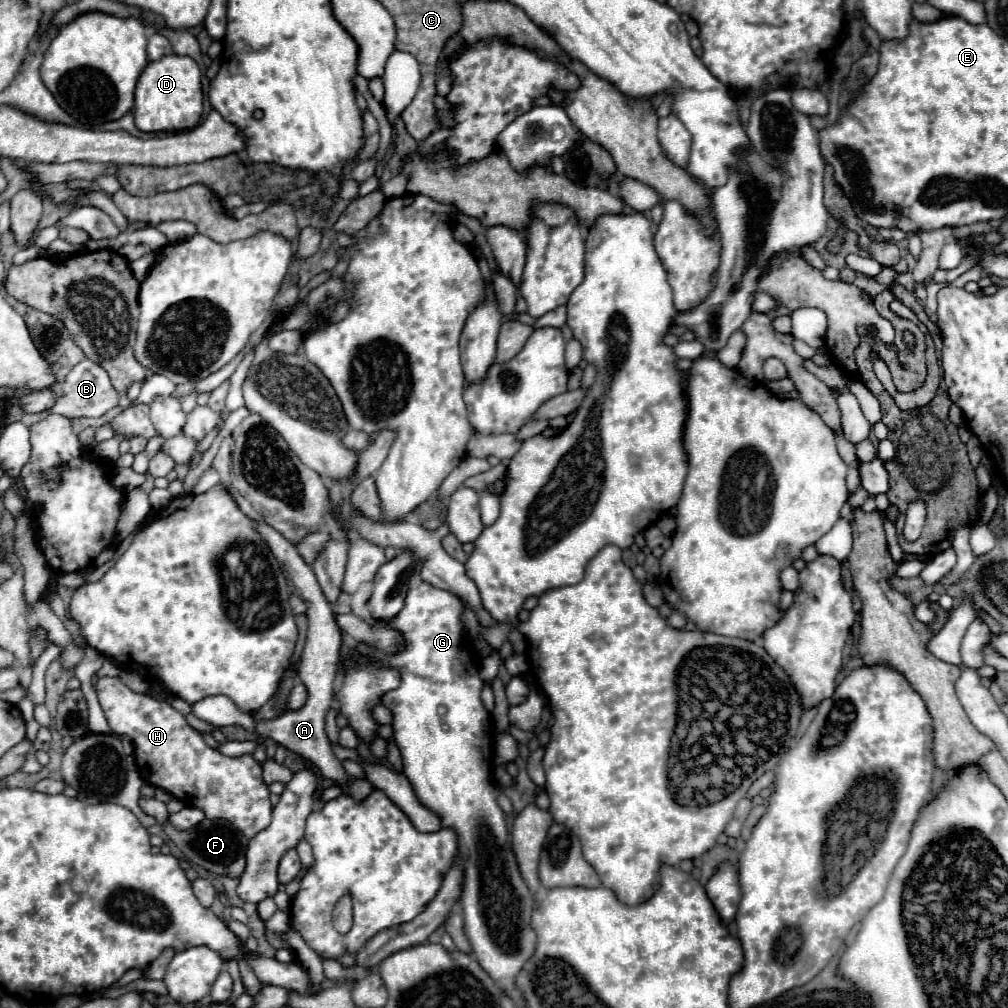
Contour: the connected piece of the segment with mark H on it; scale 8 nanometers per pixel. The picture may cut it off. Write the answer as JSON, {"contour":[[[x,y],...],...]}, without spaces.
{"contour":[[[99,678],[95,690],[99,696],[99,704],[111,726],[111,732],[131,738],[131,742],[135,746],[137,770],[147,784],[167,790],[177,800],[181,800],[185,806],[189,806],[189,802],[191,802],[193,806],[201,808],[207,818],[223,818],[223,820],[231,822],[247,838],[253,838],[257,832],[261,832],[263,828],[269,826],[271,810],[273,810],[273,806],[269,802],[269,788],[263,782],[261,766],[253,760],[253,756],[231,758],[231,756],[225,756],[219,750],[207,746],[201,732],[195,730],[193,726],[189,726],[181,712],[177,712],[167,702],[159,702],[159,700],[151,698],[149,694],[137,694],[137,692],[129,690],[123,682],[119,682],[119,678]]]}

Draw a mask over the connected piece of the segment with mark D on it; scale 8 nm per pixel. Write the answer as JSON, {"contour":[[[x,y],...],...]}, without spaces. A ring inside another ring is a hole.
{"contour":[[[169,54],[157,62],[149,62],[141,72],[135,88],[135,126],[143,132],[179,132],[199,124],[203,112],[201,70],[189,56]]]}

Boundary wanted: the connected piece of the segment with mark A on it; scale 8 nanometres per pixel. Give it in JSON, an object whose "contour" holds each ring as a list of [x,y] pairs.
{"contour":[[[255,522],[255,528],[259,532],[259,536],[269,544],[273,556],[277,558],[277,562],[281,564],[285,578],[289,582],[289,586],[293,588],[293,592],[305,600],[307,604],[307,618],[309,618],[309,632],[307,632],[307,644],[305,650],[301,654],[301,664],[299,664],[299,680],[305,684],[307,688],[307,702],[303,708],[299,710],[287,710],[281,716],[273,718],[273,720],[265,720],[257,726],[257,732],[261,736],[273,738],[275,742],[283,744],[287,750],[295,752],[297,756],[303,756],[305,760],[313,762],[323,778],[329,778],[335,782],[335,786],[339,786],[343,790],[343,794],[351,796],[353,800],[361,802],[365,800],[365,796],[369,796],[373,792],[373,786],[369,784],[369,780],[359,780],[353,778],[351,774],[347,774],[347,770],[343,768],[343,764],[335,758],[333,750],[331,750],[331,742],[325,734],[325,712],[331,706],[333,700],[333,684],[335,684],[335,676],[339,670],[339,646],[341,646],[341,628],[335,620],[335,614],[331,610],[331,604],[325,600],[321,586],[317,584],[317,578],[313,576],[313,570],[303,562],[301,554],[297,552],[297,548],[285,540],[275,528],[267,526],[265,522]]]}

